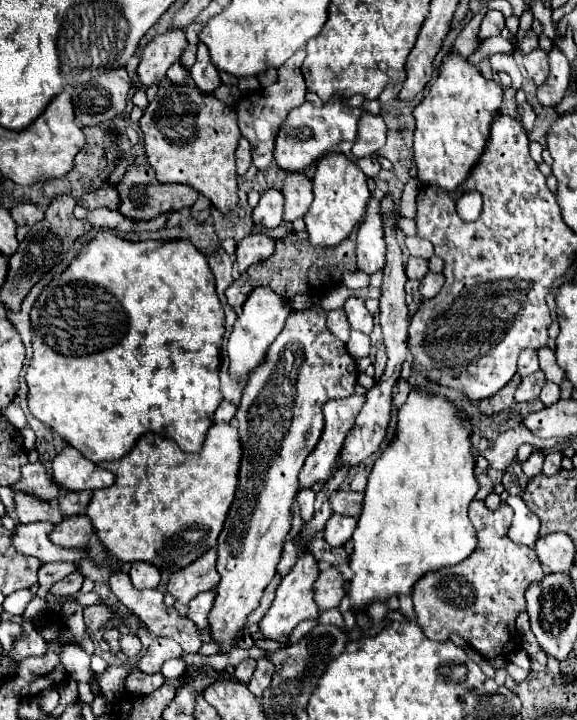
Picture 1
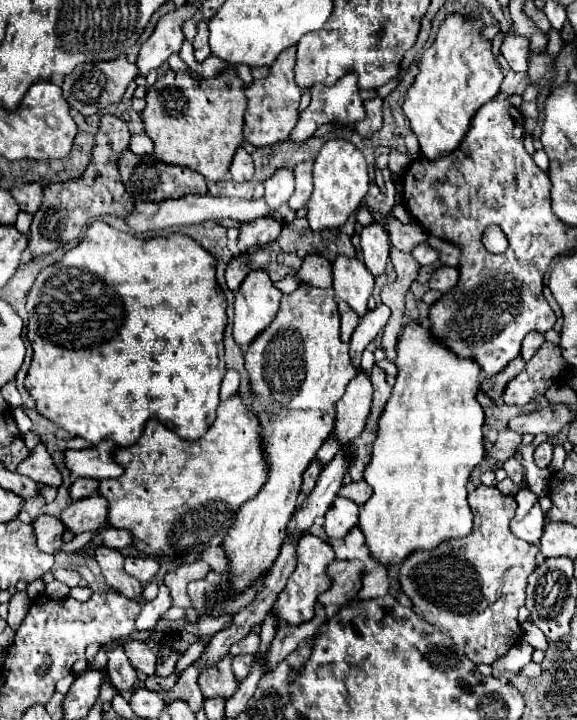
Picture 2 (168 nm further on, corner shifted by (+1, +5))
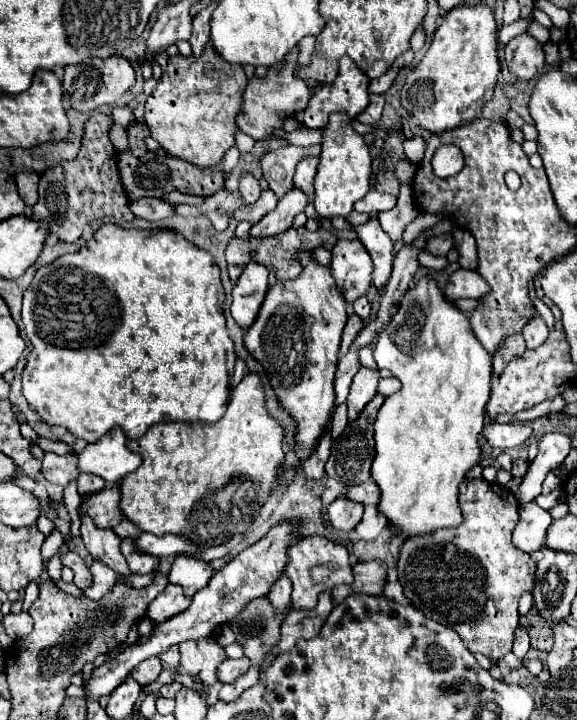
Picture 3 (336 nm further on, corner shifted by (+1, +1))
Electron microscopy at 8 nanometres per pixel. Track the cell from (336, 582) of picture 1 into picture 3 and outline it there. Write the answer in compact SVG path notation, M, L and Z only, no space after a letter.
M379 561L357 563L353 567L355 581L351 585L341 585L333 589L335 603L341 603L351 593L365 593L365 595L381 595L385 581L387 581L387 565Z

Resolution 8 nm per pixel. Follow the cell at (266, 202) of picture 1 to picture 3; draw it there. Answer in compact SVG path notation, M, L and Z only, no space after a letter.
M285 145L275 151L269 151L261 157L261 169L263 175L269 183L269 189L275 191L277 197L283 197L291 187L293 187L293 175L295 175L295 165L305 157L305 155L319 155L321 147L295 147L295 145Z

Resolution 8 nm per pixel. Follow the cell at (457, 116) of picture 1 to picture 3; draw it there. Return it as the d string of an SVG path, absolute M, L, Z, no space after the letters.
M455 5L455 7L443 17L439 29L437 29L435 35L433 35L433 43L431 43L429 51L425 53L425 57L421 59L421 63L413 69L413 73L407 75L407 81L405 81L403 89L401 89L401 105L403 105L403 109L405 109L409 115L413 115L413 117L419 121L419 125L421 125L423 129L427 129L427 131L431 131L431 133L443 133L443 131L455 129L455 127L463 125L465 121L473 121L475 115L481 113L481 107L487 103L487 99L493 97L493 89L495 89L495 85L497 85L499 69L501 69L501 67L499 67L499 59L497 59L497 25L495 25L495 17L493 17L491 7L489 7L489 5Z

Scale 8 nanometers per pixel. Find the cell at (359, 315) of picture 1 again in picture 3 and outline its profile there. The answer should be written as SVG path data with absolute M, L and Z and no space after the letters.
M359 239L337 241L337 245L333 247L331 271L347 303L353 303L361 295L367 295L373 263L369 253L365 251L365 245Z

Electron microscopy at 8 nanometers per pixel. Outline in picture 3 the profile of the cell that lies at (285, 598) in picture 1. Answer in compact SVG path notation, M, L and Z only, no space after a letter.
M305 537L289 547L289 563L285 567L293 583L291 605L295 609L309 609L317 605L317 597L325 589L333 589L339 583L353 583L353 571L349 563L349 551L345 545L325 537Z

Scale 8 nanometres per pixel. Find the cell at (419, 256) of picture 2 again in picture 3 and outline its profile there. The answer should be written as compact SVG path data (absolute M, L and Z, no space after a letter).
M443 233L443 235L437 235L437 237L429 239L427 251L433 253L433 255L447 255L447 251L451 247L453 247L453 235L451 233Z

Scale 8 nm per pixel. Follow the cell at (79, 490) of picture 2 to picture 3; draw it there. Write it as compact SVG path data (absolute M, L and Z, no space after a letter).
M81 473L81 475L77 477L77 489L79 489L81 495L83 495L83 493L97 493L97 491L101 491L103 487L105 487L105 481L103 481L101 477L97 477L97 475Z

